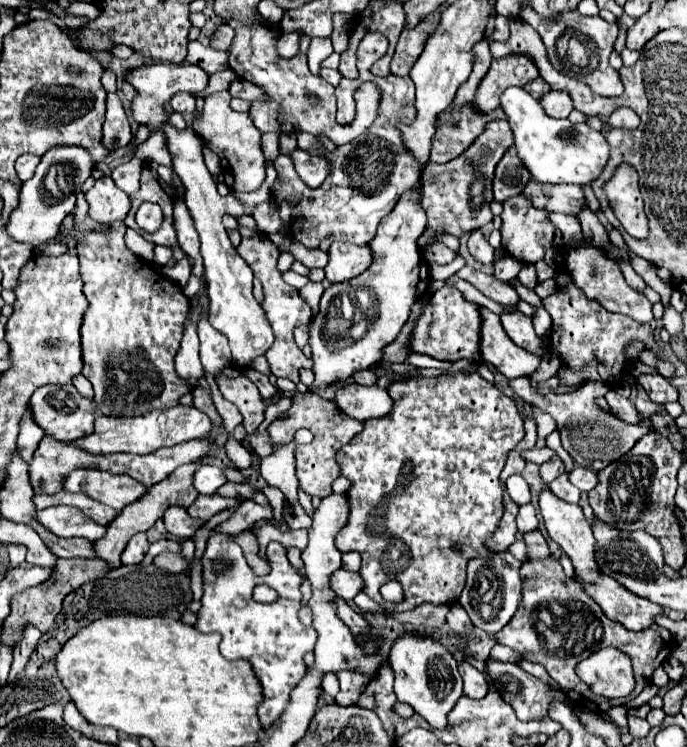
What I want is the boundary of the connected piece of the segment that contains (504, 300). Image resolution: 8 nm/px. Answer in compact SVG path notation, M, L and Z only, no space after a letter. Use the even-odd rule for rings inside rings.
M465 265L461 271L457 271L457 277L469 281L485 297L489 297L489 299L493 299L493 301L497 301L501 305L517 305L517 301L519 301L519 295L511 285L501 283L493 275L485 275L483 271L475 271L475 269Z

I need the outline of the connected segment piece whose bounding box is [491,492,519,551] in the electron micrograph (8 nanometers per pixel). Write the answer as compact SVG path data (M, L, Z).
M504 493L503 498L504 513L499 525L499 531L495 531L493 539L491 539L491 549L493 551L507 551L507 547L515 541L515 533L517 533L517 525L515 525L515 515L517 515L517 505L511 501L508 493Z

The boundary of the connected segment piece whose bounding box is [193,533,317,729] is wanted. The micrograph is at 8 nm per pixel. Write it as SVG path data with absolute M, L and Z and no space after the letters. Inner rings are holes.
M213 533L207 539L207 549L201 557L201 565L203 565L203 599L201 599L201 609L197 613L197 623L193 625L197 631L201 633L219 633L221 635L221 643L219 643L219 651L227 661L249 661L253 667L255 677L261 683L263 689L263 701L259 703L259 721L263 729L273 727L279 717L285 713L287 705L291 703L291 691L293 687L297 687L297 683L305 677L307 667L303 661L305 653L311 653L315 649L317 643L317 631L311 627L305 627L299 617L297 611L301 607L301 591L299 585L303 582L303 577L291 566L283 569L281 565L271 567L271 572L265 576L257 576L251 567L245 561L245 555L241 551L241 547L235 543L235 535L227 535L227 533ZM257 585L269 585L279 593L279 599L271 605L263 605L263 603L255 603L251 597L253 587Z

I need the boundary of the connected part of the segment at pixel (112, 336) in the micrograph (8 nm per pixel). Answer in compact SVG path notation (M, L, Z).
M113 223L109 233L85 235L77 245L81 279L85 283L83 291L89 299L89 311L85 313L81 325L83 375L95 389L95 403L99 411L109 417L137 417L155 409L171 409L179 405L179 399L193 389L193 385L175 371L175 355L181 347L189 299L181 293L181 287L169 283L169 279L165 279L165 275L151 263L137 259L137 255L127 249L123 235L125 223Z

